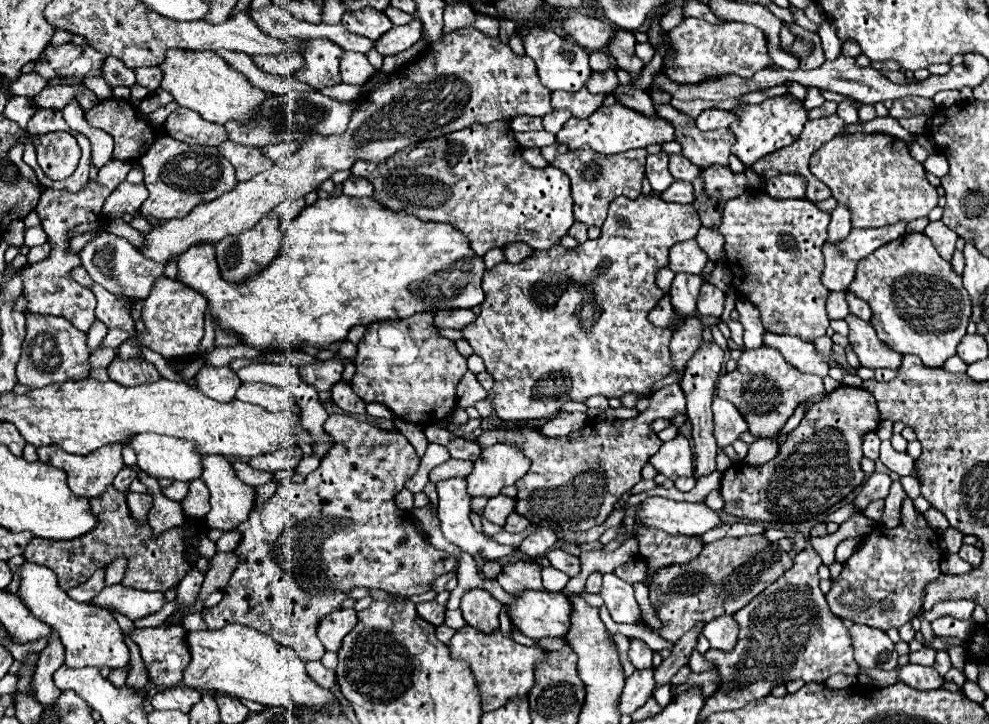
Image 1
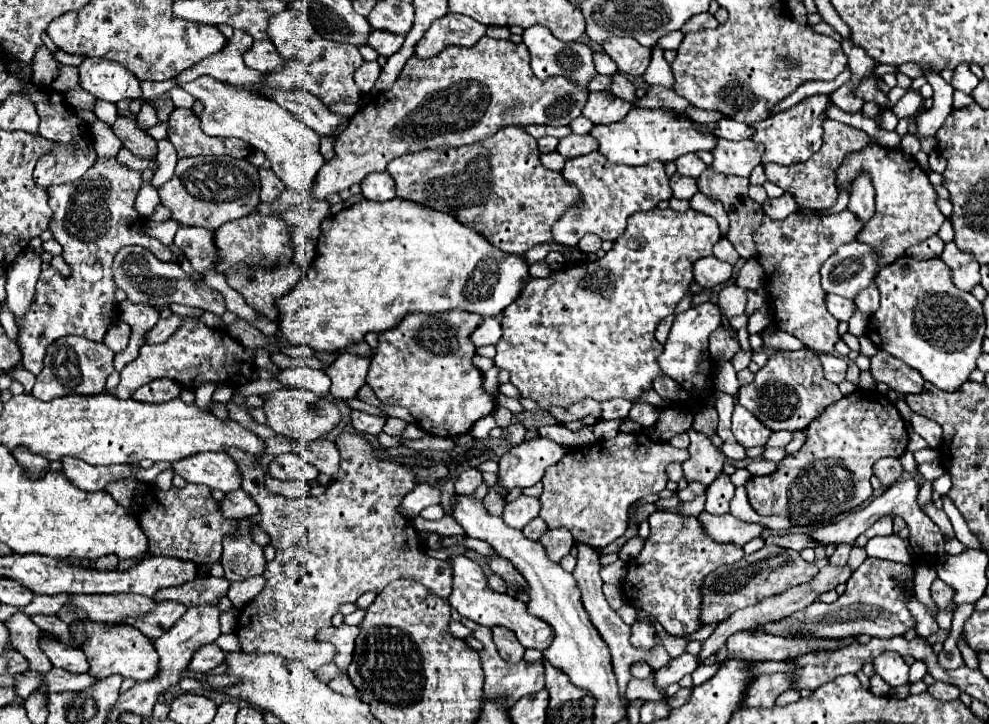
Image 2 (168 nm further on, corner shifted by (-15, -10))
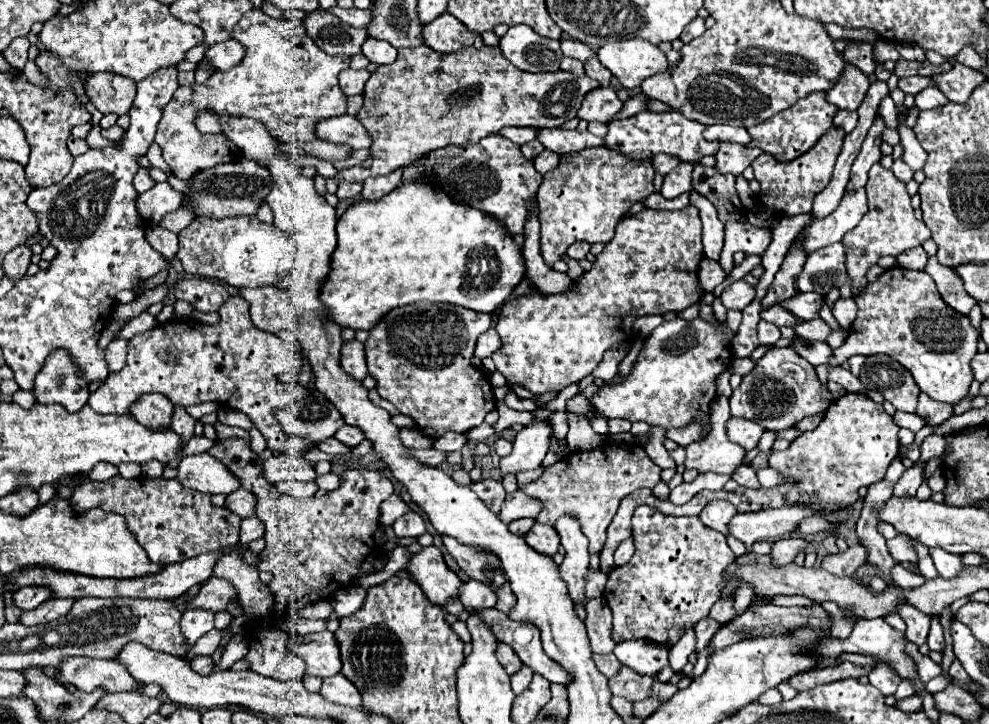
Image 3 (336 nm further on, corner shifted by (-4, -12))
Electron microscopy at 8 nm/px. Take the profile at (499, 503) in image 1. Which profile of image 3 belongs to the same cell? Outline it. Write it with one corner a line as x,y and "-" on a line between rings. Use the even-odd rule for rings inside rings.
515,491
511,495
505,497
503,505
501,505
501,513
499,513
499,519
509,525
511,521
515,519
521,519
521,517
537,517
537,513
541,511
541,503
537,503
533,497
525,495
523,491

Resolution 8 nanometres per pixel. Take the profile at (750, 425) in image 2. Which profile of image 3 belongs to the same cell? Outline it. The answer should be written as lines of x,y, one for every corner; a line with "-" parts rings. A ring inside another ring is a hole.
731,417
727,421
727,435
733,443
741,445
745,451
751,451
757,447
761,435
763,435
763,427
753,423
753,421
747,421
747,419
741,419
741,417

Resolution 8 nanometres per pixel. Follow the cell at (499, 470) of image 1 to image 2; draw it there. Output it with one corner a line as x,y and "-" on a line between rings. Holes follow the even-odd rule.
534,437
530,441
524,441
518,447
512,447
508,453
500,459
500,483
512,491
514,487
532,487
536,485
546,467
558,463
564,457
564,447
544,439

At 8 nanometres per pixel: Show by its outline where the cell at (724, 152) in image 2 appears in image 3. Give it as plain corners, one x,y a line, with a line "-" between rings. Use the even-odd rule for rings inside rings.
719,143
719,151
715,153
715,159
717,159
715,169
719,173
741,175
745,171
745,167
749,167
757,155
761,155
761,149
757,149
757,147

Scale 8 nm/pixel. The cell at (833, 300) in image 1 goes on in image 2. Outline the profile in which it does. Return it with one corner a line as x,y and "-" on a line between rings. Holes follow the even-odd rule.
828,293
828,295
826,295
826,305
828,305
828,311
830,311
838,321
848,321
848,319
852,317
854,301
850,301
850,299
844,299
844,297
840,297
840,295

